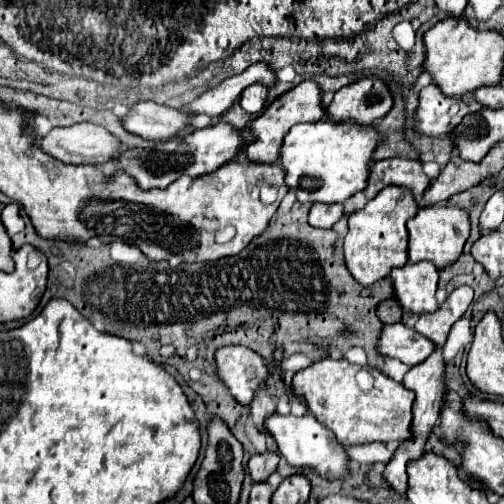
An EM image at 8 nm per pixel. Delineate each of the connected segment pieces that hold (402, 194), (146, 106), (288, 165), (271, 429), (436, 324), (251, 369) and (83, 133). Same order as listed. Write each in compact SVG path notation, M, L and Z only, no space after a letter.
M384 187L364 209L348 217L348 233L344 237L346 267L358 283L364 287L386 277L394 267L406 265L408 261L408 229L406 221L418 213L418 205L410 191L402 187Z
M142 101L136 103L122 121L128 131L144 139L168 141L176 137L180 131L184 131L190 119L192 115L188 115L188 111L184 109L160 105L154 101Z
M324 119L316 123L302 123L292 127L284 137L278 165L282 165L284 169L284 183L298 195L300 203L344 203L356 191L362 191L366 187L370 155L378 143L380 135L372 131L372 127L360 127L356 123L338 125Z
M270 415L270 419L266 419L266 429L276 439L280 455L284 455L292 467L310 467L328 481L344 479L350 473L350 457L346 449L336 441L336 435L332 435L332 431L318 423L314 415Z
M458 287L454 289L448 299L434 311L434 313L422 313L416 321L416 331L430 341L434 341L438 347L444 345L450 327L466 313L468 305L472 303L474 291L472 287Z
M230 345L216 351L218 375L228 385L234 399L242 405L250 405L260 385L272 375L266 361L252 349L242 345Z
M78 123L72 127L54 127L48 135L36 139L36 147L64 163L108 163L116 153L116 137L100 125Z

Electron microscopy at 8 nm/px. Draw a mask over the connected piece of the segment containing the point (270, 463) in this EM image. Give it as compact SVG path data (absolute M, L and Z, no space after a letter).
M262 453L262 455L254 455L250 461L248 461L248 469L250 469L250 477L254 483L260 483L260 481L266 481L278 467L278 455L276 453Z

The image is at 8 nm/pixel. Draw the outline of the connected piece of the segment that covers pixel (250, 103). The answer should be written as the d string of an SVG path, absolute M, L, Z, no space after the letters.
M250 85L242 91L240 95L240 105L244 111L248 113L260 113L264 103L266 103L266 97L268 97L268 89L266 87L260 87L260 85Z

